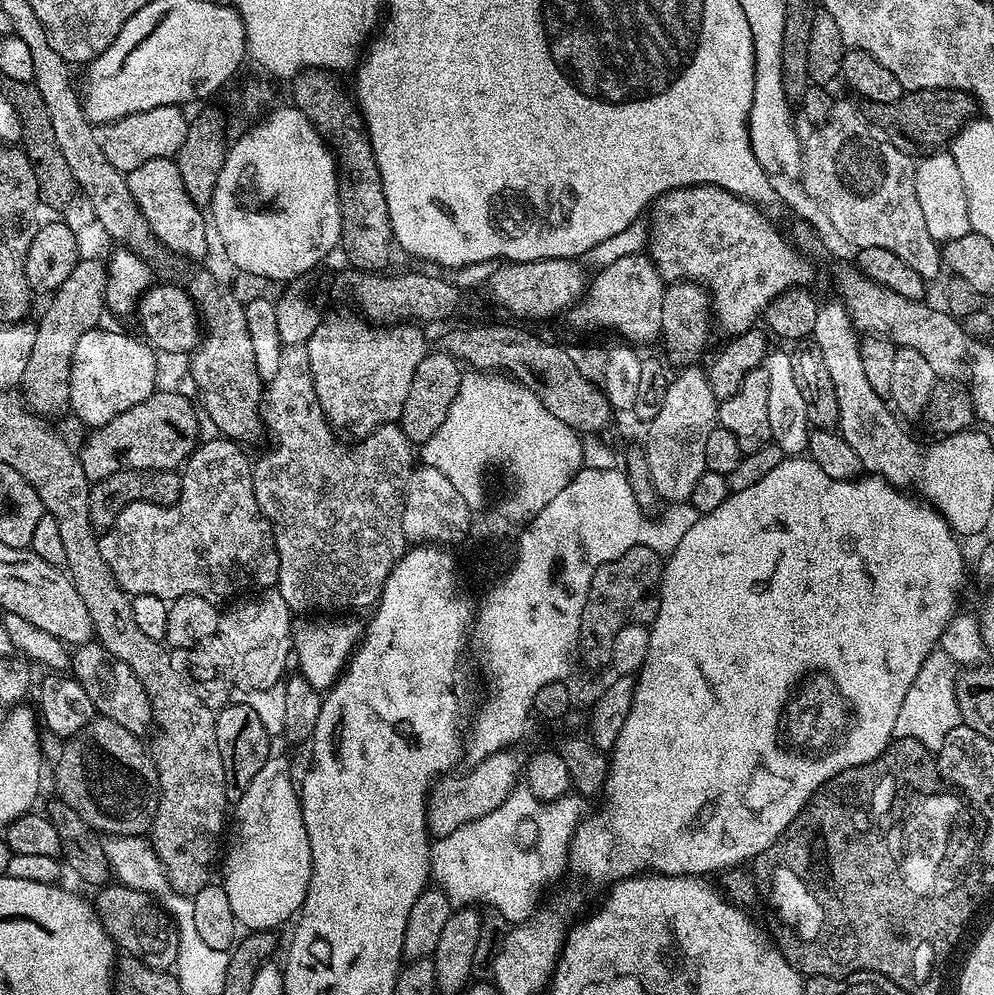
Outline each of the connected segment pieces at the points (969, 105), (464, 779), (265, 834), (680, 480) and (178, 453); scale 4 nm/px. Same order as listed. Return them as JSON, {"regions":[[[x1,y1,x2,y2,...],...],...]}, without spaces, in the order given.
{"regions":[[[939,88,904,92,894,102,868,102,862,111,878,130,882,130,882,134,886,134,886,138,890,138,890,142,894,142,894,146,903,148,907,156,923,158,930,150,951,145,965,123,973,119,977,108,969,92,961,92,959,88]],[[512,745,509,748,503,748,502,751,492,752,484,760,477,761,472,770,464,776,456,776,457,774,448,774,441,777,429,789,427,804,427,826,428,833,433,839,449,837,456,829,460,829,462,825,484,817,492,810,496,810,498,806,502,806,509,794,517,787,519,776,527,763,527,751,520,749,519,745]],[[269,755,236,801,230,844,223,859,222,885,237,923,247,931,271,931,299,913,312,877,309,835,302,820,300,795,286,756]],[[703,367,688,368,671,377,666,390,666,398,662,398,662,407,658,414,654,414,652,420,647,421,648,444,646,453,649,460,650,478,656,488,656,495,661,501,669,505,682,504,691,501,694,494,694,482,702,478,702,474,708,471,706,466,706,438,712,429,718,424,718,401,712,393,712,387,708,381,707,371]],[[155,391,146,402,138,402,138,406,130,406,122,414,110,418,108,424,99,425,88,436,88,441,78,448,80,465,89,481,104,480,110,474,123,472,126,468,149,468,170,472,179,469,196,449,200,436,200,424,196,421,196,408,193,401,178,392]]]}

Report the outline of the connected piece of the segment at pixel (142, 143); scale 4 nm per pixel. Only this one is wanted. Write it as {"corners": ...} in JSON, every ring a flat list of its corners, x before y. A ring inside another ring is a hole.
{"corners":[[179,105,160,106,116,120,107,127,107,134,103,135,103,153,115,169,125,174,156,157,175,157,186,140,186,130,190,123,189,117,186,118,183,112,185,111]]}

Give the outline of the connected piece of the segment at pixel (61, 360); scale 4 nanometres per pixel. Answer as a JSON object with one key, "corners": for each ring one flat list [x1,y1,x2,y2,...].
{"corners":[[81,258,74,270,70,270,70,278,62,282,62,286,51,293,48,309,44,317,36,324,34,350,30,354,30,362,26,362,26,374,22,381,22,399,30,412,41,418,60,416,69,411,70,405,70,370,74,358,74,346,78,338,86,330,97,327,101,323,100,315,105,315,106,282,108,269,105,261]]}

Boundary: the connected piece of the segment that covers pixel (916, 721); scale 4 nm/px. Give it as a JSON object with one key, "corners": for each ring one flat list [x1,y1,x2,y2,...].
{"corners":[[934,650,922,662,906,698,902,710,898,710,898,722,894,722,894,733,906,740,922,742,928,750,939,750,946,734,961,724,958,698,956,697,957,665,946,653]]}

